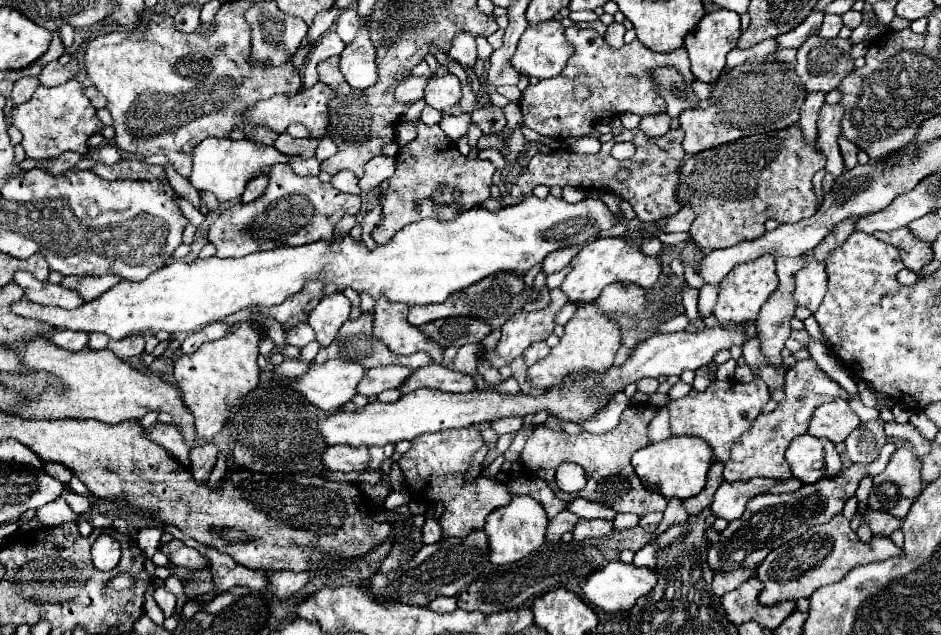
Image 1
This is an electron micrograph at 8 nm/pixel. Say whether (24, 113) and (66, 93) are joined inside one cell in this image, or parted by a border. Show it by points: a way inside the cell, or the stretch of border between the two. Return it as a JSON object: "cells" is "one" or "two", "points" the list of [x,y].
{"cells":"one","points":[[24,110],[39,105]]}

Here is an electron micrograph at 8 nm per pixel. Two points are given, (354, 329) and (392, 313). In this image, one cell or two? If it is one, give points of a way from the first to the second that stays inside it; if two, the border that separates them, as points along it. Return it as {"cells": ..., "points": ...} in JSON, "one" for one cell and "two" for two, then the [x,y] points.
{"cells":"two","points":[[374,314],[373,332],[387,345],[391,352],[401,356],[426,352],[432,361]]}

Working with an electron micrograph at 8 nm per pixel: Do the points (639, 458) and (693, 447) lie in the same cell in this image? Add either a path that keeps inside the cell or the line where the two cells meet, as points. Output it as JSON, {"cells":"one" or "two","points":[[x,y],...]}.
{"cells":"one","points":[[667,455]]}

